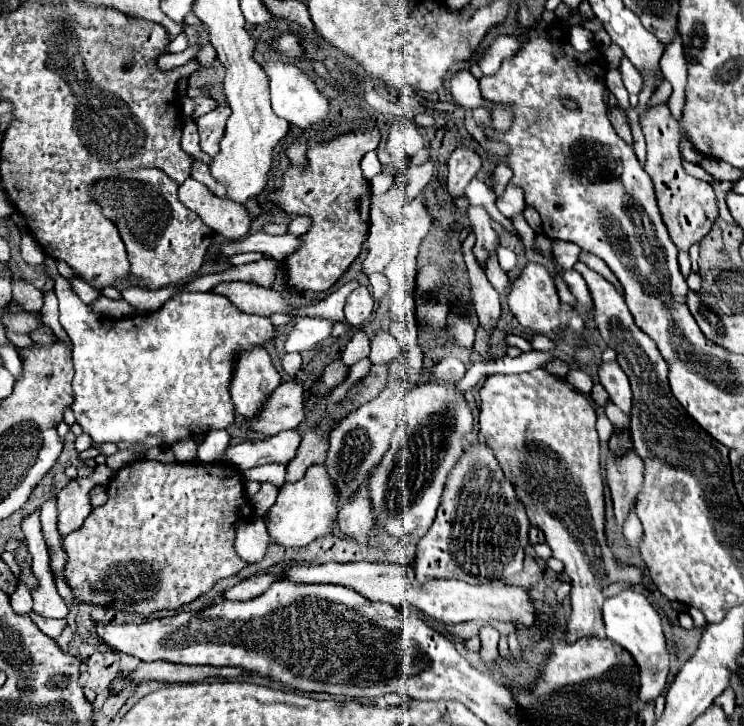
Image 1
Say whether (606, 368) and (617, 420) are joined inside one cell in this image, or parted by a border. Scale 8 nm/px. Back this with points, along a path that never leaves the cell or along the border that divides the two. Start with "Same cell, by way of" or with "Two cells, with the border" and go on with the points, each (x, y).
Two cells, with the border (609, 399), (612, 400), (612, 402), (614, 402), (614, 404), (616, 404), (616, 406), (620, 408), (620, 410), (623, 410), (626, 414), (629, 415)

